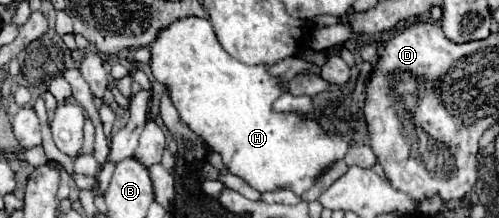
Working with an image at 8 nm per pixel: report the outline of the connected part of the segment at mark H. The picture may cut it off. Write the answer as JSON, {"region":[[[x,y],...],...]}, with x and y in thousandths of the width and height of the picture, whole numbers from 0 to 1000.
{"region":[[[369,78],[341,106],[313,161],[309,206],[301,216],[305,271],[301,317],[317,381],[337,399],[349,491],[365,564],[373,564],[393,619],[401,619],[417,674],[445,711],[461,794],[485,812],[513,876],[549,876],[549,867],[581,867],[593,894],[617,876],[633,821],[661,775],[677,729],[693,711],[701,656],[689,656],[689,619],[657,610],[637,555],[605,546],[597,518],[549,518],[545,472],[561,445],[569,399],[553,353],[533,335],[529,298],[489,298],[473,280],[465,252],[449,234],[425,106],[401,78]]]}

